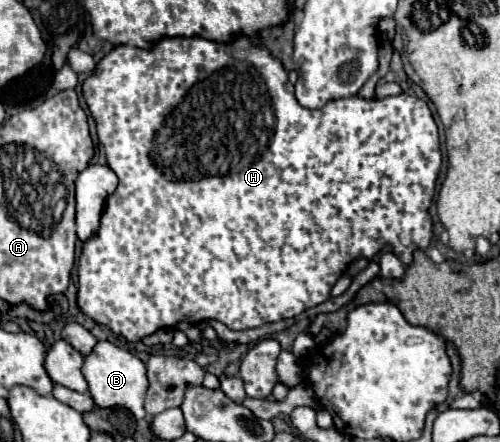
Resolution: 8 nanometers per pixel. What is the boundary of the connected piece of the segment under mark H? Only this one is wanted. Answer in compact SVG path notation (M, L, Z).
M196 35L160 37L146 47L116 45L96 63L96 71L82 83L82 97L96 121L96 133L104 145L108 167L118 175L120 183L104 207L98 231L82 247L78 263L78 309L128 341L140 341L158 329L174 327L178 321L194 323L214 319L230 329L250 329L296 317L324 303L342 271L358 257L372 259L384 245L392 245L398 259L410 265L412 253L430 245L432 221L428 209L442 157L438 127L428 105L418 97L400 93L384 99L362 99L354 95L328 101L322 109L306 109L298 105L282 61L246 35L236 35L230 43L218 43Z

